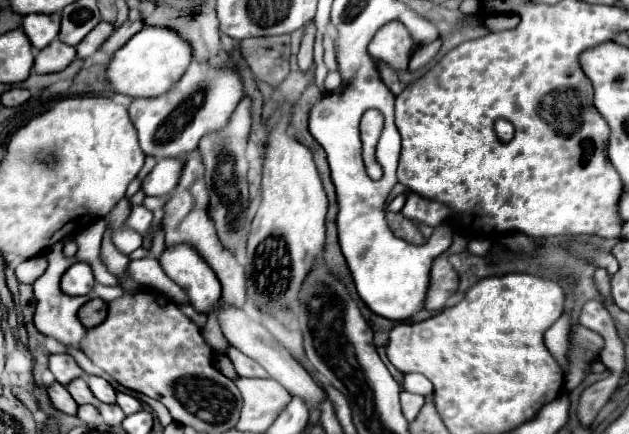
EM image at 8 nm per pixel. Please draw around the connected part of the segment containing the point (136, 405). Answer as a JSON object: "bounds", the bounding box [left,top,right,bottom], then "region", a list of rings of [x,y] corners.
{"bounds":[116,392,142,414],"region":[[[118,392],[118,394],[116,394],[116,404],[122,408],[124,414],[134,414],[134,412],[138,412],[138,410],[142,408],[140,402],[138,402],[134,396],[124,394],[124,392]]]}

